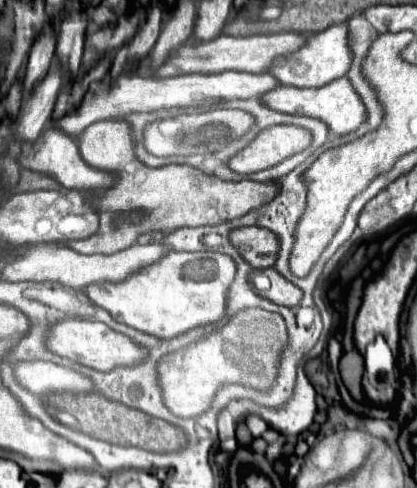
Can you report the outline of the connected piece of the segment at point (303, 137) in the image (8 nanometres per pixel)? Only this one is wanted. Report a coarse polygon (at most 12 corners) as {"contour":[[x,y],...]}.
{"contour":[[270,126],[228,158],[238,174],[260,172],[304,150],[300,126]]}

